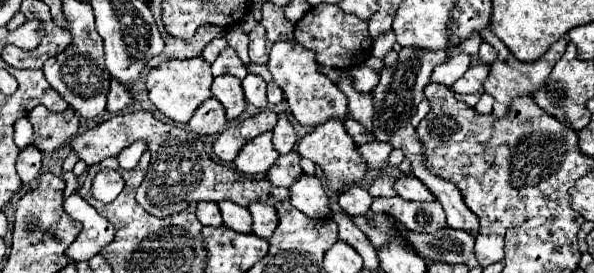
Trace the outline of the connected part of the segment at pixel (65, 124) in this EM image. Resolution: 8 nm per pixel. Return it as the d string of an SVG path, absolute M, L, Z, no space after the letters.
M39 105L29 113L29 121L35 129L33 145L43 153L55 153L61 145L75 137L79 129L79 119L73 109L65 109L63 113L51 113L43 105Z

